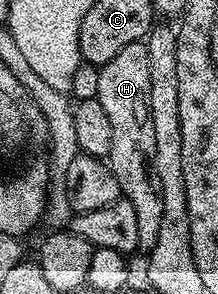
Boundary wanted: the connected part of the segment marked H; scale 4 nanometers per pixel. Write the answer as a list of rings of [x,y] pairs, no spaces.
[[[144,41],[130,43],[130,47],[122,47],[110,63],[99,66],[98,91],[96,100],[102,103],[106,115],[110,119],[110,128],[114,130],[110,139],[110,151],[107,155],[108,166],[112,169],[114,179],[118,179],[118,187],[123,200],[134,207],[134,216],[138,218],[138,243],[140,249],[147,251],[158,243],[158,231],[162,231],[162,191],[156,178],[154,163],[154,123],[150,115],[150,55]]]

